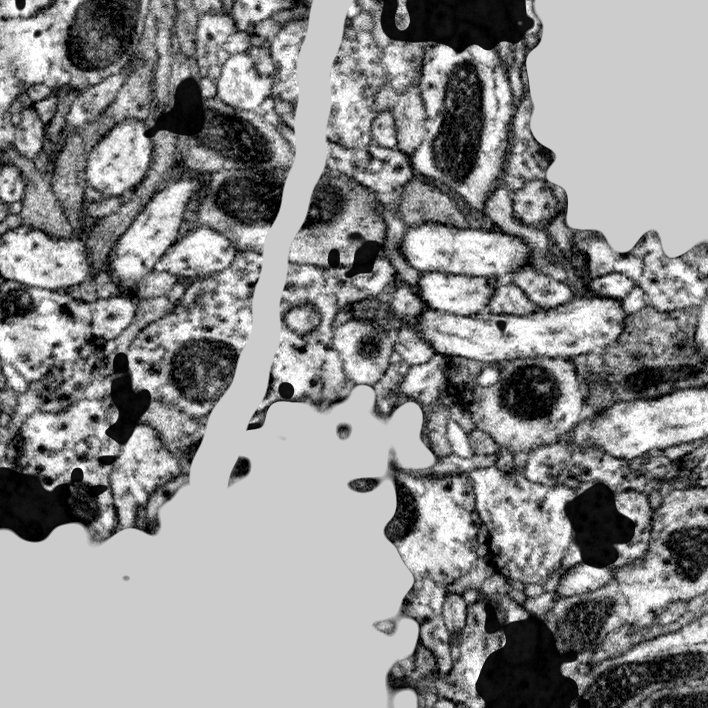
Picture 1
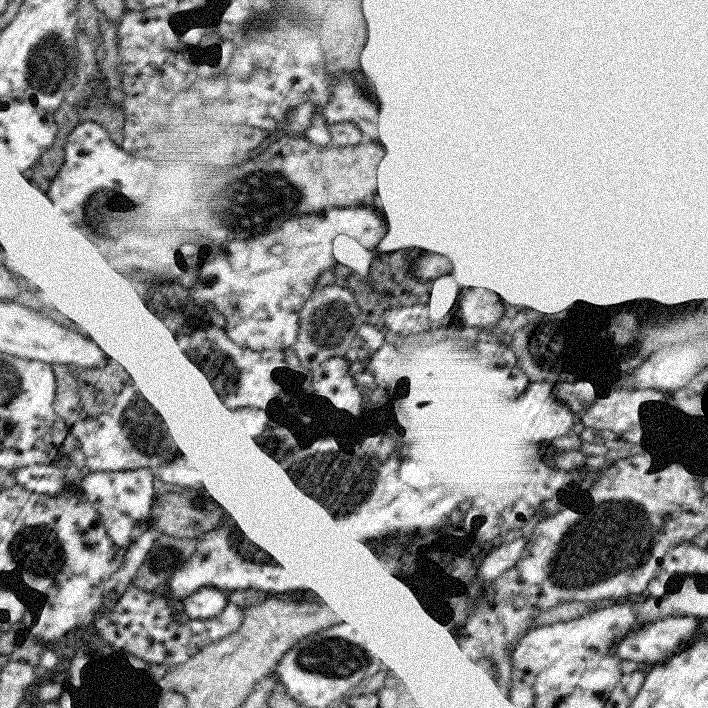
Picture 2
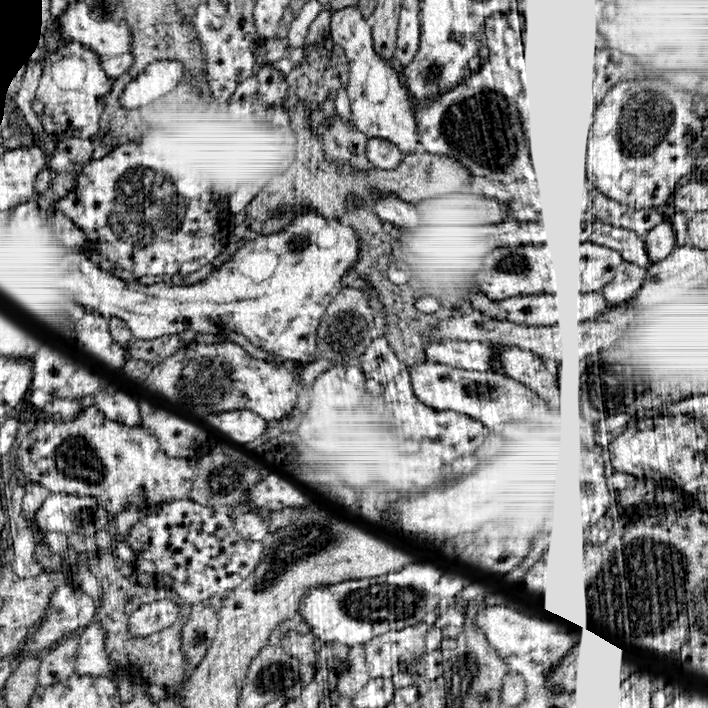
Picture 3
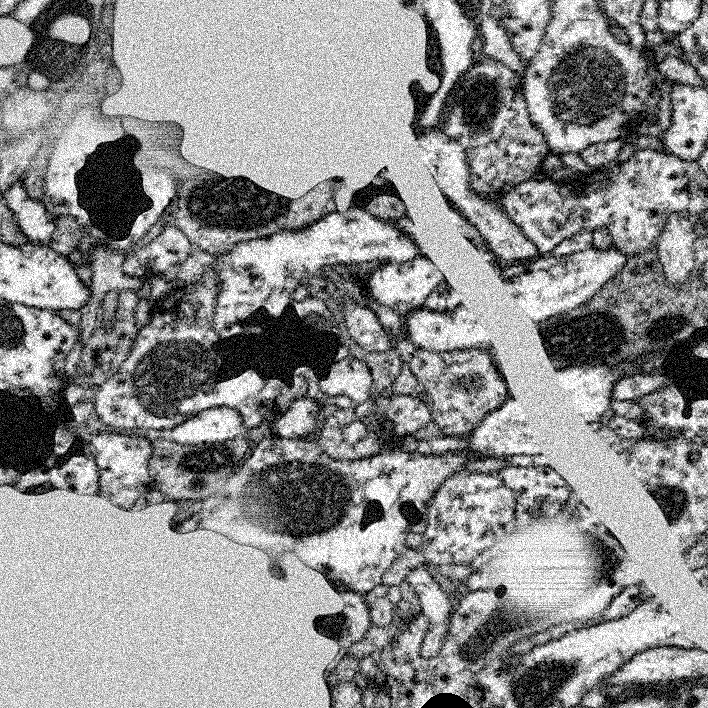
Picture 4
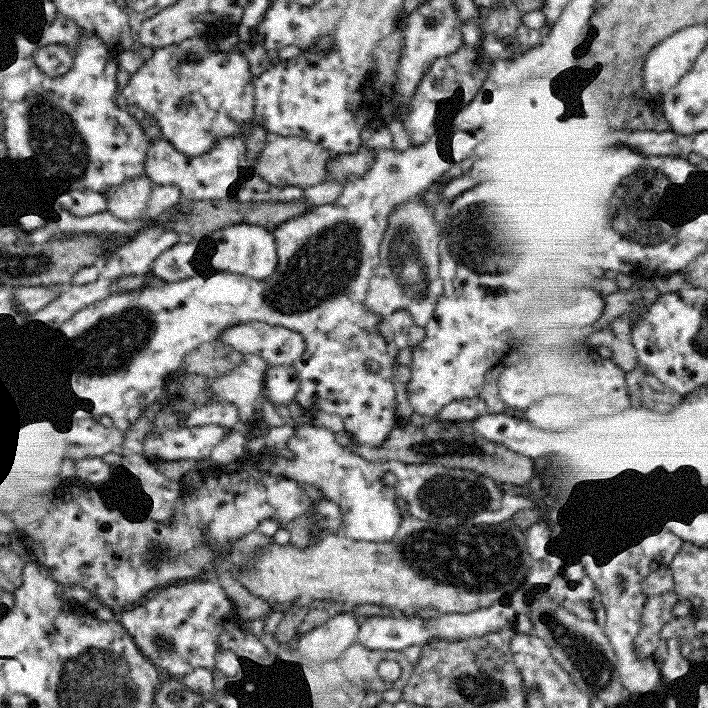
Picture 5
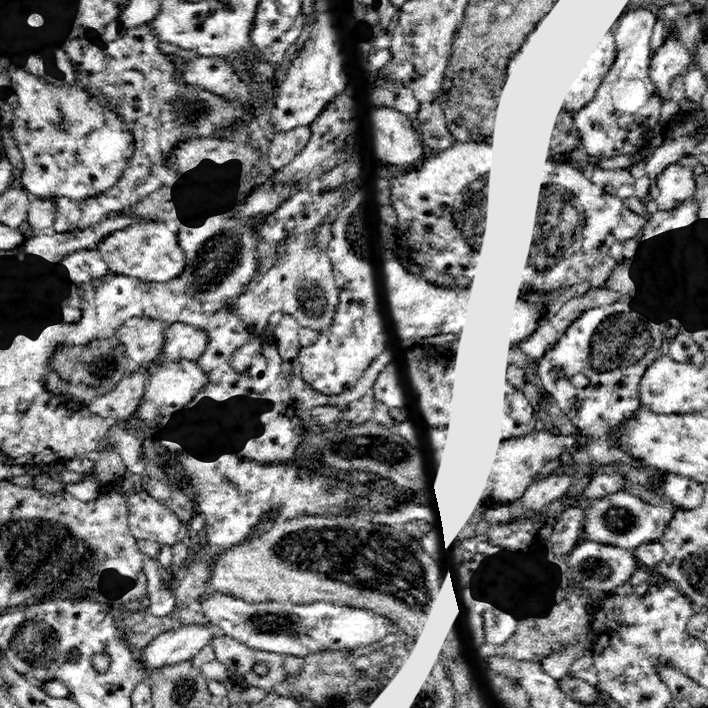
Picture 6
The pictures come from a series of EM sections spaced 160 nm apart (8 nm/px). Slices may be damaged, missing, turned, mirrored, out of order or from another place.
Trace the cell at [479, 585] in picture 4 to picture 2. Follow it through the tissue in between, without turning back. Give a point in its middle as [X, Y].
[499, 559]

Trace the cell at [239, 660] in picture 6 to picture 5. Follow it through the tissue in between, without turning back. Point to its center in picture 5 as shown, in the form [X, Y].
[360, 665]

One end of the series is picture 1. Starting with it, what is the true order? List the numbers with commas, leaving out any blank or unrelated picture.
1, 4, 2, 3, 6, 5

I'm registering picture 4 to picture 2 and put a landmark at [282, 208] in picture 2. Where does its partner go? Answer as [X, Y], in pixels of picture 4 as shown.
[274, 208]

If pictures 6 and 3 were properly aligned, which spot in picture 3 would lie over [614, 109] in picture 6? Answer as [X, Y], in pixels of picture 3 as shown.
[85, 81]

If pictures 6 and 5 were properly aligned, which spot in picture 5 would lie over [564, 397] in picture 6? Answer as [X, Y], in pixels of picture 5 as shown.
[671, 375]

